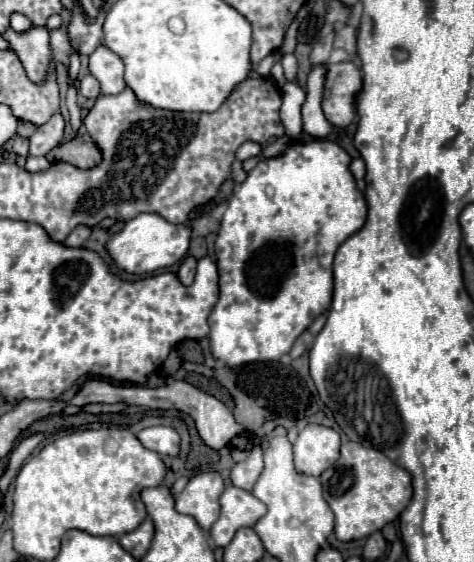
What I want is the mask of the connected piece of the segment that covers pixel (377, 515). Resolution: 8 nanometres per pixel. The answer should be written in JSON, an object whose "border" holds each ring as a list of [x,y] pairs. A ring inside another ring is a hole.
{"border":[[[355,441],[341,445],[341,455],[329,471],[321,475],[323,497],[335,515],[335,535],[339,541],[363,539],[383,525],[395,521],[407,507],[413,487],[411,473],[389,461],[381,451]]]}

